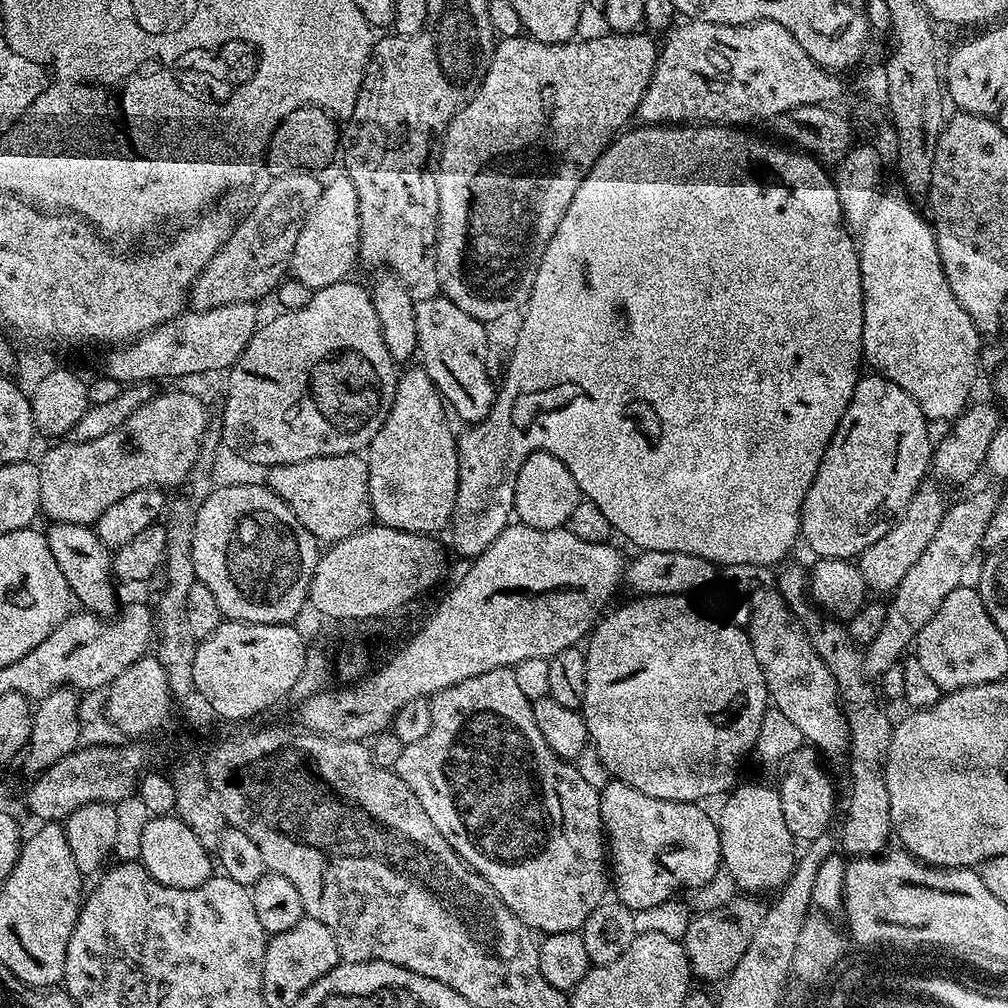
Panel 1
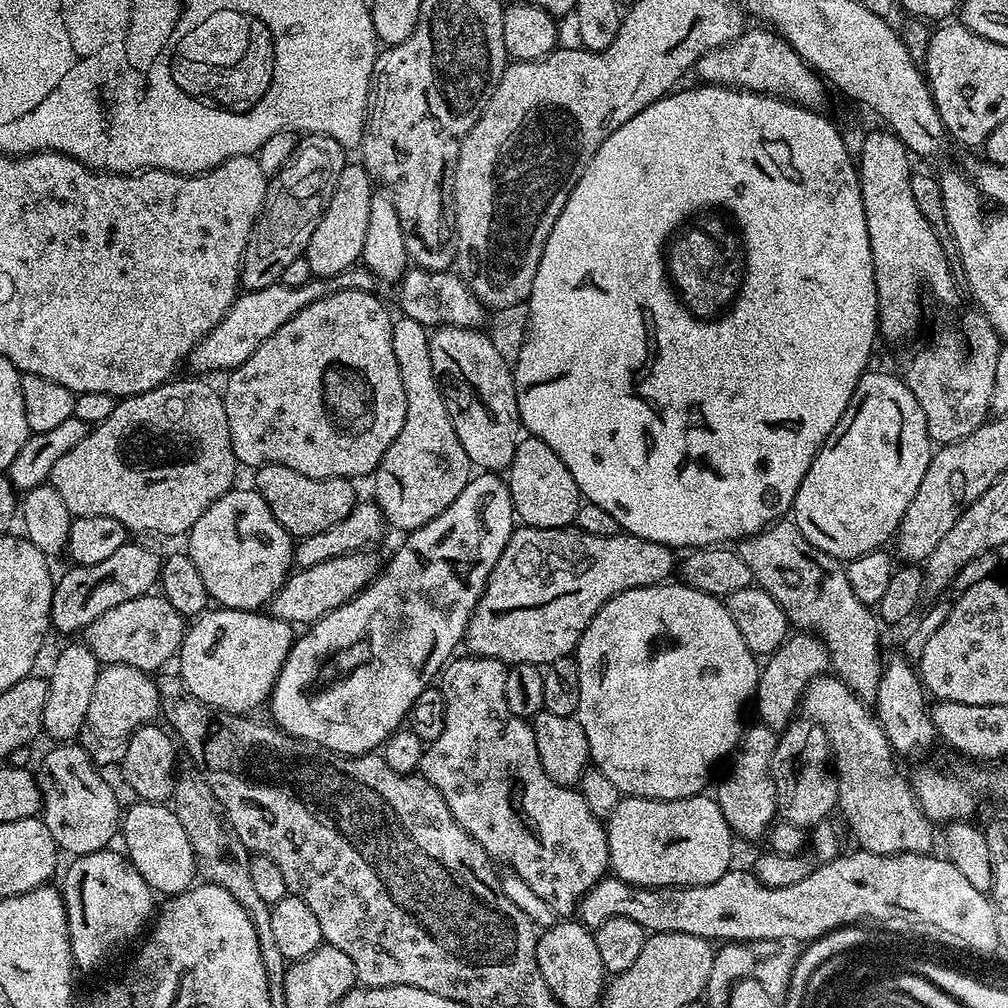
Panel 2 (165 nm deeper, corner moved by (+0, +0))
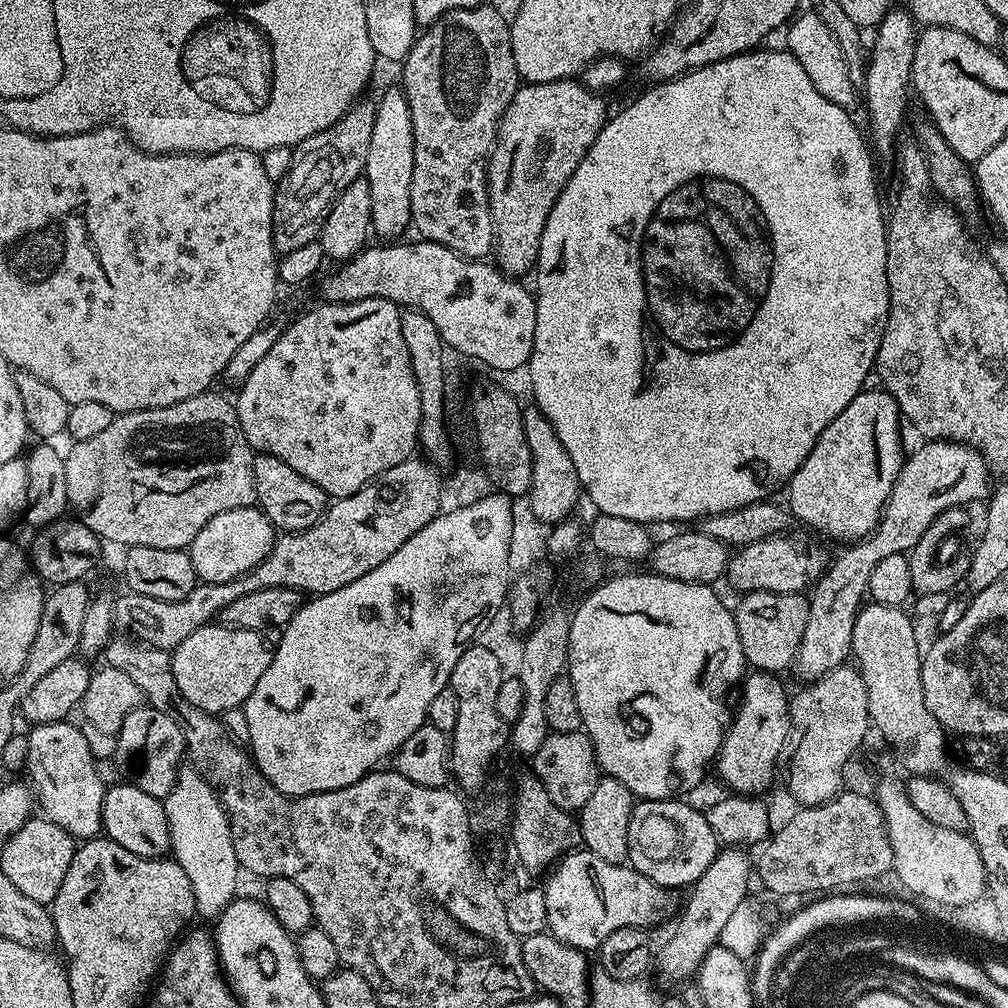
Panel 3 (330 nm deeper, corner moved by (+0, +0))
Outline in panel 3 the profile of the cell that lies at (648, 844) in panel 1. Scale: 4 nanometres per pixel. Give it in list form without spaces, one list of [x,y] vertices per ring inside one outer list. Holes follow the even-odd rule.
[[[683,799],[640,800],[632,809],[630,830],[628,831],[627,863],[637,868],[646,878],[663,888],[687,889],[695,884],[706,866],[714,862],[718,851],[718,841],[710,822],[706,822],[701,809],[683,804]]]

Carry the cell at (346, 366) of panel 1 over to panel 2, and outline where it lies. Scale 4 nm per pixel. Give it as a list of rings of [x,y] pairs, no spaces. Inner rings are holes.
[[[342,288],[329,291],[318,302],[310,302],[306,310],[298,310],[290,322],[278,326],[246,362],[242,362],[237,368],[231,369],[228,385],[222,388],[224,405],[226,406],[226,422],[230,426],[230,442],[241,465],[253,470],[261,468],[263,464],[281,464],[290,466],[303,476],[310,478],[357,478],[356,476],[371,477],[376,467],[382,462],[382,454],[390,450],[390,442],[398,438],[398,430],[406,422],[406,390],[402,390],[402,374],[398,370],[398,358],[394,358],[394,346],[392,345],[392,321],[388,316],[382,301],[372,292],[362,290],[350,290]]]

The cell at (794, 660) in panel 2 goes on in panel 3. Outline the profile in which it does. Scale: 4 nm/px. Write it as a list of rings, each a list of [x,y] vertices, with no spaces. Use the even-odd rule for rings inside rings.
[[[930,440],[921,443],[921,448],[916,453],[909,455],[903,466],[900,467],[898,478],[894,482],[894,490],[890,490],[890,498],[886,502],[884,512],[876,523],[876,529],[868,536],[849,543],[845,552],[836,556],[836,561],[825,567],[824,575],[812,585],[810,595],[807,597],[808,617],[806,630],[802,630],[800,645],[796,647],[794,672],[801,676],[801,681],[811,682],[826,675],[830,670],[841,667],[844,659],[852,656],[852,639],[854,638],[854,622],[856,613],[862,607],[862,601],[868,596],[868,582],[870,573],[882,558],[890,554],[905,554],[911,552],[912,547],[926,534],[926,530],[934,523],[941,512],[948,508],[971,505],[971,500],[983,501],[989,495],[990,473],[984,455],[971,448],[969,444],[956,444],[953,440]]]

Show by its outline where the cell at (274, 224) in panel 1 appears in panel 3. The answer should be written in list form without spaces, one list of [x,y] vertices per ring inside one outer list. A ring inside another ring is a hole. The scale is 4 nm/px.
[[[368,99],[357,100],[342,119],[334,122],[334,126],[295,145],[295,159],[290,170],[286,178],[275,185],[272,237],[277,253],[298,250],[298,246],[306,246],[306,242],[317,239],[337,196],[350,186],[350,182],[361,179],[376,117],[377,101]]]

